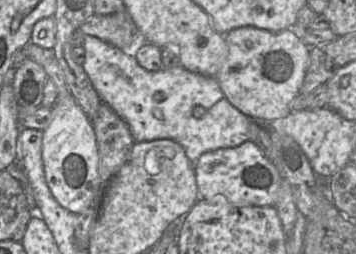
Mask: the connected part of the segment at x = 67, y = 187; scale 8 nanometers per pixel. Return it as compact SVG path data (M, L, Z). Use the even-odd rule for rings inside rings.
M31 41L26 43L24 46L27 46L27 53L29 55L29 59L37 61L39 64L42 65L44 70L46 71L46 74L48 77L50 77L57 88L57 97L55 101L53 102L52 106L52 120L50 124L43 130L43 139L42 139L42 162L43 162L43 170L44 170L44 176L46 184L54 197L54 199L65 209L72 212L73 214L79 214L90 208L93 204L98 203L98 210L100 205L100 200L103 196L104 189L102 188L102 180L100 178L99 172L98 172L98 147L97 142L95 138L95 133L93 130L91 119L85 114L85 112L82 110L81 106L78 104L78 102L75 100L75 98L71 95L70 91L68 90L66 83L64 81L63 72L60 68L60 65L55 57L55 52L53 48L42 48L40 46L37 46L33 44Z

